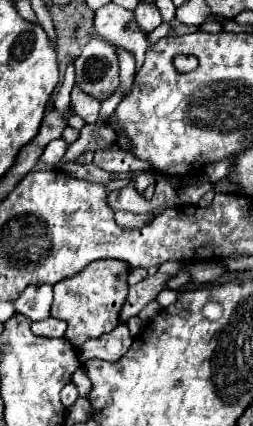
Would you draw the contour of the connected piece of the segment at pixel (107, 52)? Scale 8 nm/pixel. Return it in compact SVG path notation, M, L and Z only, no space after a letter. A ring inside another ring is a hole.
M92 37L76 59L76 85L98 101L108 99L120 85L120 69L114 47Z

